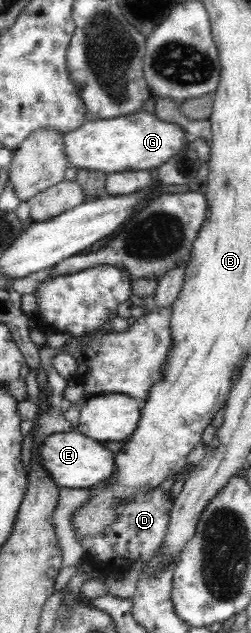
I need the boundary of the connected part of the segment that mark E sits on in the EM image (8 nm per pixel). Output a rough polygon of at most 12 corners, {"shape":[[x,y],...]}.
{"shape":[[76,430],[46,437],[42,467],[60,488],[90,489],[116,470]]}

